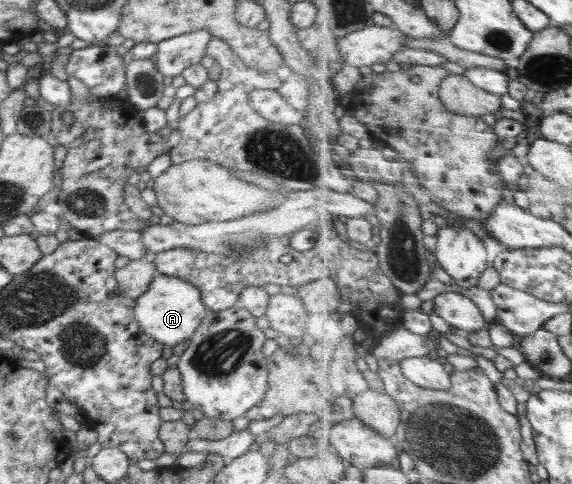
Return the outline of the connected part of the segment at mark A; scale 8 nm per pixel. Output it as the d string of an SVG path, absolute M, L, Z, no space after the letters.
M161 273L153 278L147 291L136 299L134 307L134 316L141 329L150 338L172 348L188 339L207 313L210 311L202 302L197 287L185 280Z

